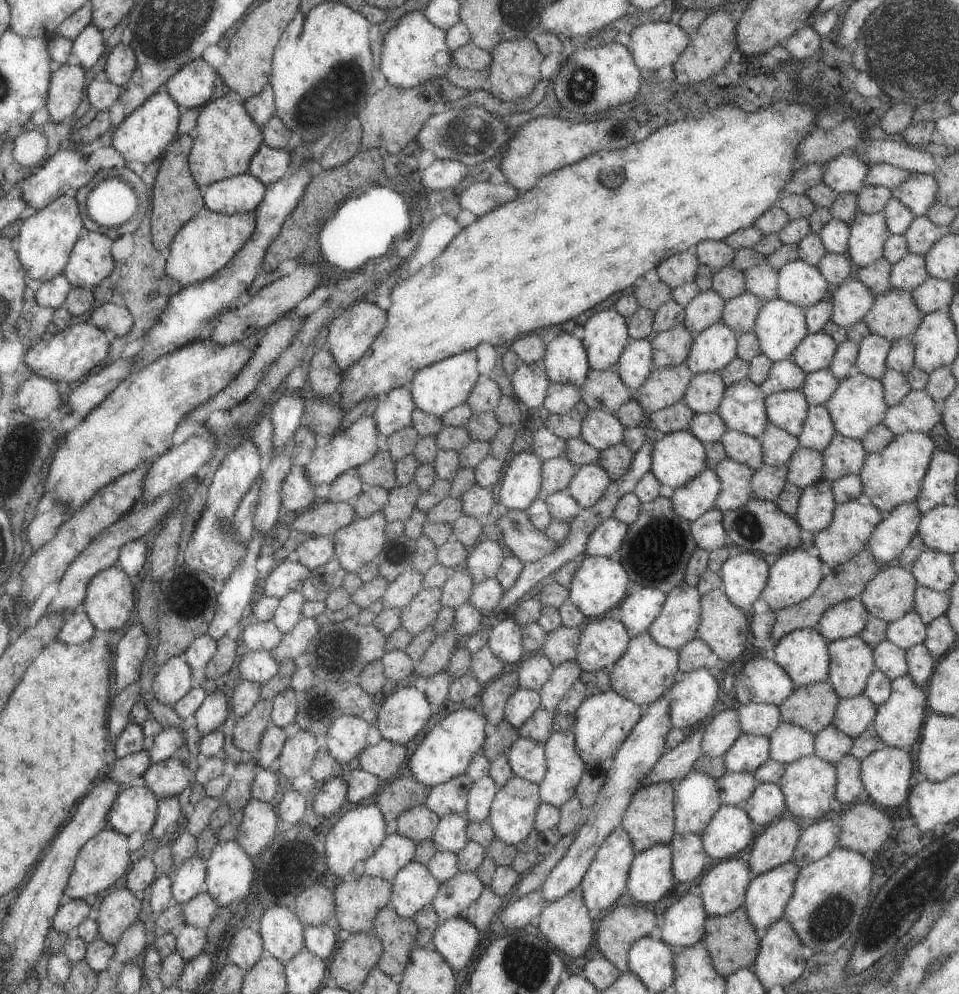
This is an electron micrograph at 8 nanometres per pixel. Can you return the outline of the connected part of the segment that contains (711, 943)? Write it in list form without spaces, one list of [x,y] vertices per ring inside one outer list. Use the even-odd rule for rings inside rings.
[[[739,907],[725,916],[709,916],[704,923],[703,937],[700,939],[703,950],[711,958],[711,968],[725,978],[741,968],[750,967],[757,956],[760,933],[747,922],[745,910]]]

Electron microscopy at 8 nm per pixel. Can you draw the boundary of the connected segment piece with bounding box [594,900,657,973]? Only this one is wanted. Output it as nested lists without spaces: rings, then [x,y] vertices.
[[[628,900],[620,901],[595,922],[595,946],[603,959],[611,962],[619,972],[626,972],[629,946],[648,936],[656,924],[653,910]]]

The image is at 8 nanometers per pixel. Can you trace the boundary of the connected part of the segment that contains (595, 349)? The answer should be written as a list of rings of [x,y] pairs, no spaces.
[[[601,310],[593,314],[585,324],[583,324],[583,338],[581,343],[586,353],[586,362],[589,369],[606,370],[614,366],[626,345],[630,342],[627,335],[625,318],[615,312],[615,310]]]

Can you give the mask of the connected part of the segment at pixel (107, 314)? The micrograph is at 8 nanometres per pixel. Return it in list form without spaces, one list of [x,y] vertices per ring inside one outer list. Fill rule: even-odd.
[[[102,304],[89,314],[88,322],[100,330],[109,330],[115,337],[124,336],[132,326],[132,317],[124,306]]]

